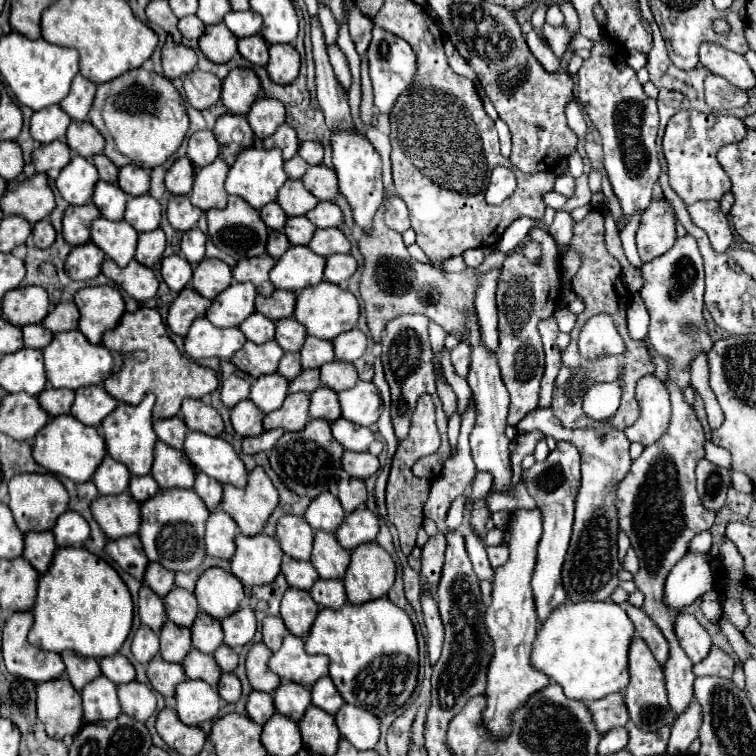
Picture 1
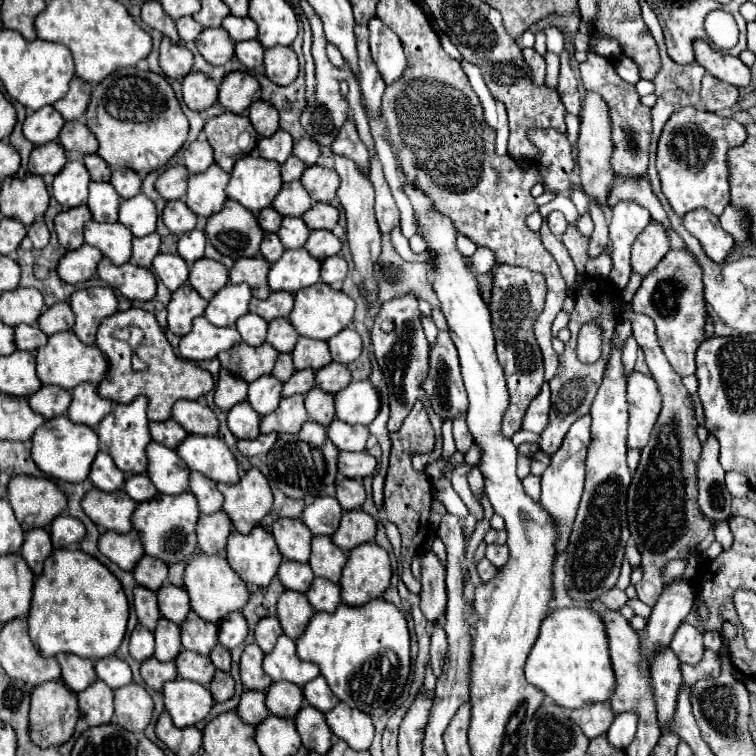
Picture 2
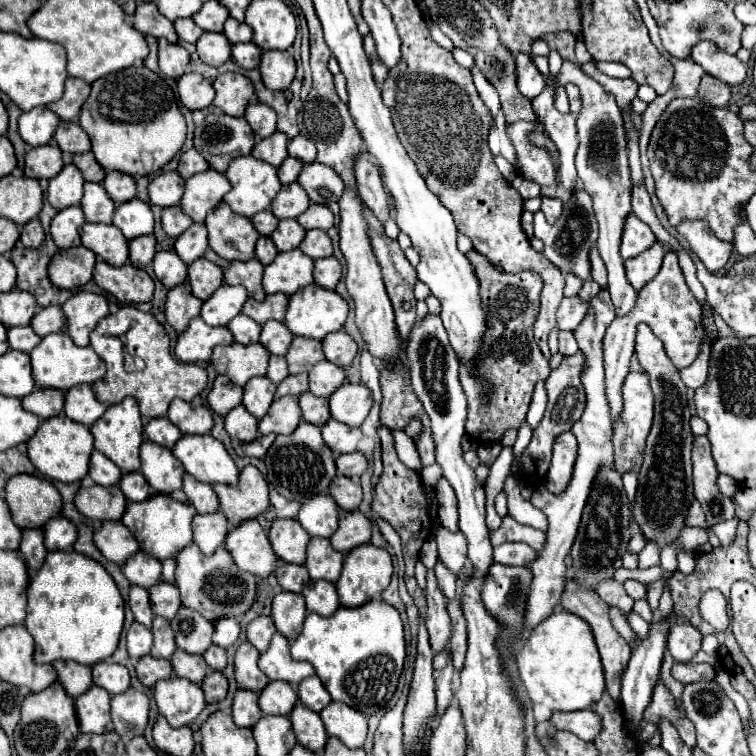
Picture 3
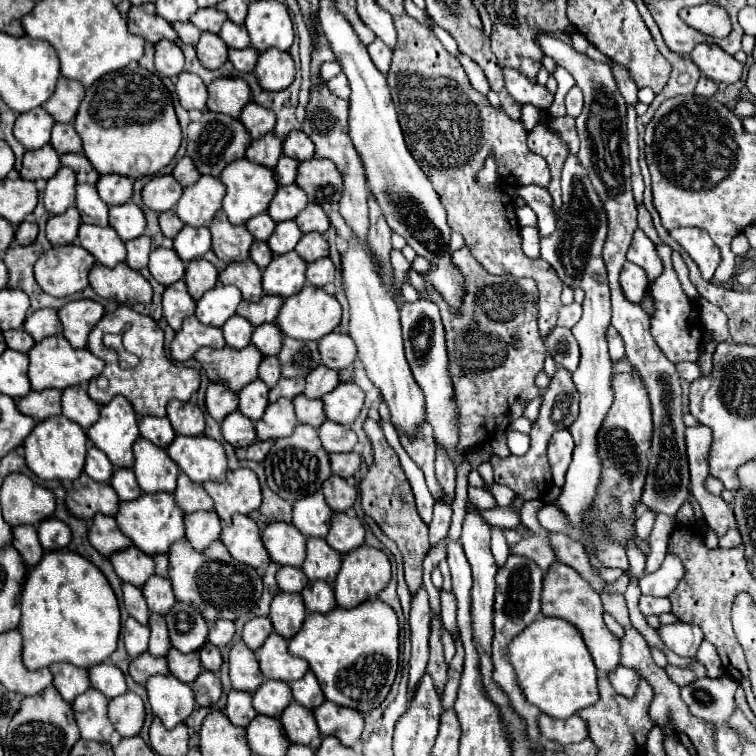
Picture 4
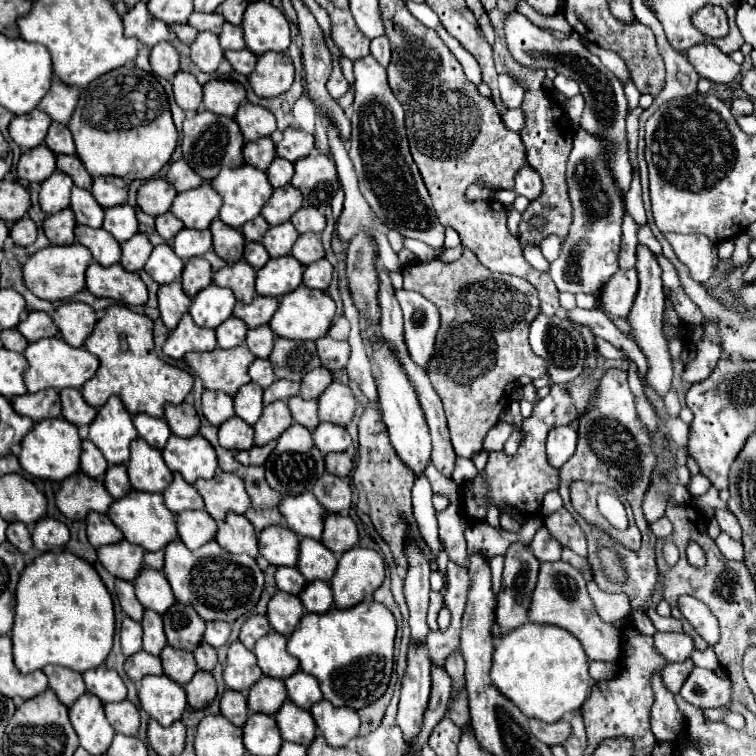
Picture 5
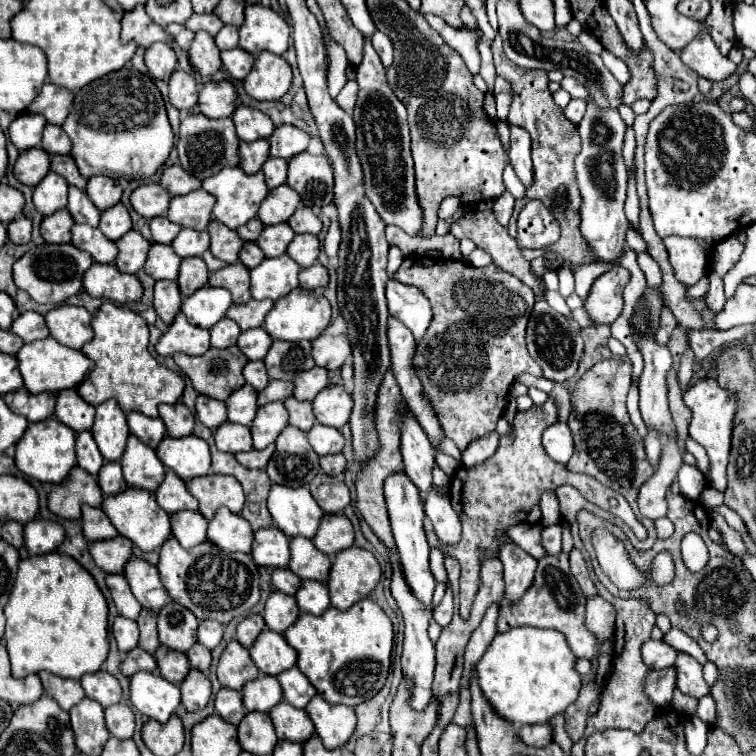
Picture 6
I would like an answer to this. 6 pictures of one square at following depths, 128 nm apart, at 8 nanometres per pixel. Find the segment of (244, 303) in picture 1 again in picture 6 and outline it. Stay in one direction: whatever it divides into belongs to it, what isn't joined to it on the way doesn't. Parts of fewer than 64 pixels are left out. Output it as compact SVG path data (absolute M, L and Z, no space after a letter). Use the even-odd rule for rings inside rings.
M204 286L182 302L182 314L194 326L212 328L216 320L222 320L226 316L230 304L232 304L230 292L226 292L224 288Z

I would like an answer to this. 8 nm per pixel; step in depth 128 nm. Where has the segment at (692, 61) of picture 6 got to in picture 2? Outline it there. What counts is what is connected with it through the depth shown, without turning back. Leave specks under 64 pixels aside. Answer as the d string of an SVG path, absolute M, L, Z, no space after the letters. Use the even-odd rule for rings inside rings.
M696 40L694 56L696 56L696 62L704 66L706 72L716 76L718 80L724 80L736 88L750 84L750 68L736 56L720 54L712 50L708 42L702 42L702 40Z

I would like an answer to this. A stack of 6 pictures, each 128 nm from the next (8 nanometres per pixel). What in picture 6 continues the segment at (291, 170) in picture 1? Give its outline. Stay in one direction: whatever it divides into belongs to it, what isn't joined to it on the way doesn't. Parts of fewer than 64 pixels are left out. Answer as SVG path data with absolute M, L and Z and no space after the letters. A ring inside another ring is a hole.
M270 156L262 166L268 188L282 186L286 182L286 170L288 170L288 162L284 158L272 158Z

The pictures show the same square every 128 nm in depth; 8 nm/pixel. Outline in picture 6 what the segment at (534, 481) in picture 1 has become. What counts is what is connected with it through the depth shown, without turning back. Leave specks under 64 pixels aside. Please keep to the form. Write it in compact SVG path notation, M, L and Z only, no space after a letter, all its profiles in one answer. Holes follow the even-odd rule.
M558 422L558 424L552 424L544 436L542 436L542 442L544 442L544 448L548 452L550 458L554 458L556 462L562 462L566 464L574 452L574 442L572 442L572 434L570 434L570 428L568 424L564 422Z

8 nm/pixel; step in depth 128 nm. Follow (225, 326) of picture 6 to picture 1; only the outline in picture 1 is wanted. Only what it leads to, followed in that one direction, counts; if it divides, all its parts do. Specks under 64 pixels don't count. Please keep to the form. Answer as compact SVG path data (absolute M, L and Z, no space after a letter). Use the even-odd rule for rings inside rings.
M254 312L252 316L248 316L248 320L244 320L244 324L240 324L238 328L254 344L264 344L274 338L274 322L262 316L260 312Z

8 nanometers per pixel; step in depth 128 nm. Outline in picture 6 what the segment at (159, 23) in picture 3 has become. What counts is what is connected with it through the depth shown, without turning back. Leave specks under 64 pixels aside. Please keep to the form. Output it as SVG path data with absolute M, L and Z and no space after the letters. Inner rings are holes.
M136 6L132 12L126 12L122 18L122 42L134 40L142 48L150 48L154 42L168 42L170 36L164 32L162 26L154 24L144 6Z

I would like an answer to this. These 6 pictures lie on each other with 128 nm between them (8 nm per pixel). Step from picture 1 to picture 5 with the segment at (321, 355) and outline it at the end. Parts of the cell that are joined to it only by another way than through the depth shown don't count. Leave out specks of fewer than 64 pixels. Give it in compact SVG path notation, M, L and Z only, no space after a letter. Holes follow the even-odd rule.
M276 338L274 350L268 358L274 368L276 378L286 380L302 380L302 376L320 366L316 356L314 342L300 342L288 338Z

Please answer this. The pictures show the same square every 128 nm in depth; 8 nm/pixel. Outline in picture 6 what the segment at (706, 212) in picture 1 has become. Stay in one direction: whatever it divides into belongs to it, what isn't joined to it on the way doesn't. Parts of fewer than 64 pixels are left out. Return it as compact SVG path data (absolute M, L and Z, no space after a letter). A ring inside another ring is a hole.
M670 236L664 238L664 246L668 248L668 258L674 268L674 276L686 284L696 284L708 270L708 250L696 238L680 238Z

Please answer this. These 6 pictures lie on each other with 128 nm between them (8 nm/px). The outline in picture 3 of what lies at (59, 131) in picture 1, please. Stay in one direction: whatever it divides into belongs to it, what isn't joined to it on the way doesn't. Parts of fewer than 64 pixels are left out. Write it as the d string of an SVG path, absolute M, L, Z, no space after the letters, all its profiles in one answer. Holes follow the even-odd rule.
M38 106L20 114L18 130L26 144L42 146L52 140L58 122L60 118L52 110L48 110L46 106Z

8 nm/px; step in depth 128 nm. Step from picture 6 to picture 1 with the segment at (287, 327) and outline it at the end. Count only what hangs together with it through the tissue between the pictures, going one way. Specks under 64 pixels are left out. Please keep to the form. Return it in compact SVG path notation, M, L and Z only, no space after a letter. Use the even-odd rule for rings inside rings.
M322 280L312 288L304 288L298 294L296 310L294 310L294 318L306 328L306 332L322 340L334 340L338 334L352 330L358 322L358 314L360 314L360 304L354 298L354 294L326 280Z

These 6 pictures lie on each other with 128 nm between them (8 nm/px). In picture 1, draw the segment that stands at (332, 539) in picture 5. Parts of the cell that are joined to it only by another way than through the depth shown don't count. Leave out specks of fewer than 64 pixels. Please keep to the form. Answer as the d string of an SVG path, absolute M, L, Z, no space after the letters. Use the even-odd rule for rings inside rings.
M358 508L344 518L344 524L336 530L336 540L346 550L354 550L364 542L372 542L378 534L378 518L368 508Z

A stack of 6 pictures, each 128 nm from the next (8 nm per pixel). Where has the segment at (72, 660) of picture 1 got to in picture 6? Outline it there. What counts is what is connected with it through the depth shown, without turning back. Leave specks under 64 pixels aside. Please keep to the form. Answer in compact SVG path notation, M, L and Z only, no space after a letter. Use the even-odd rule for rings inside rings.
M38 672L44 684L44 694L52 696L60 708L66 712L76 706L84 698L84 688L80 686L80 680L70 680L70 678L60 678L50 672Z

